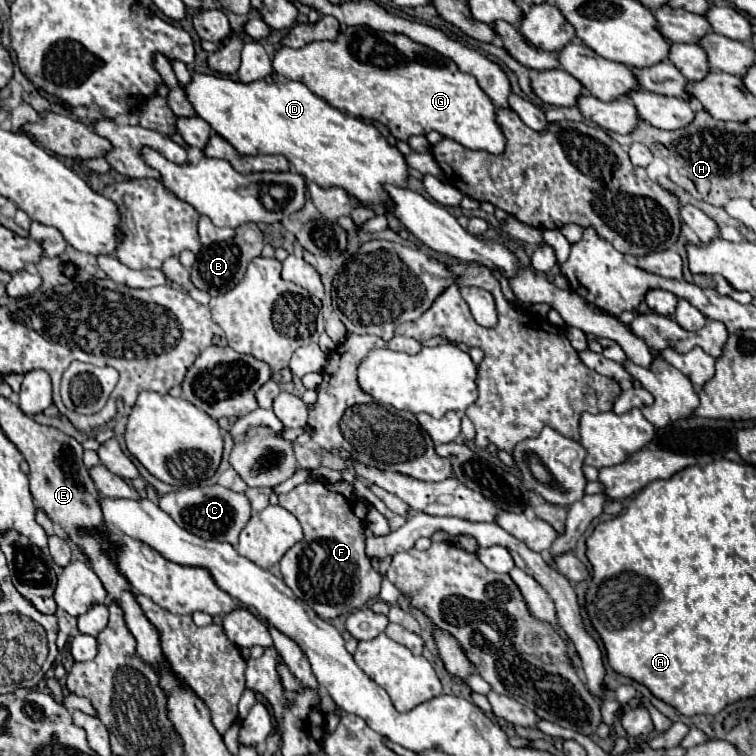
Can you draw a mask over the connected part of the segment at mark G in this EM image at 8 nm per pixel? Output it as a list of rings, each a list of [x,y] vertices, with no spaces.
[[[348,26],[336,40],[308,42],[304,48],[278,46],[272,68],[286,80],[304,82],[330,106],[352,116],[382,122],[396,140],[438,130],[442,136],[470,148],[502,154],[506,138],[496,124],[496,110],[482,94],[476,78],[458,70],[456,62],[410,40],[404,34]]]

